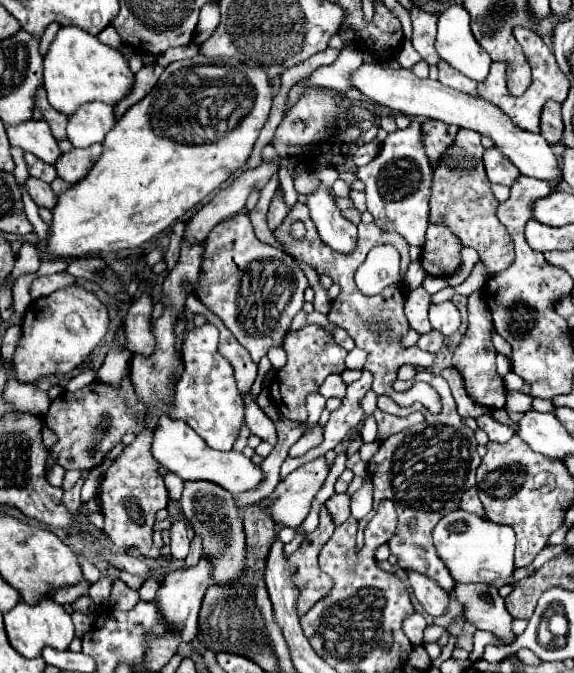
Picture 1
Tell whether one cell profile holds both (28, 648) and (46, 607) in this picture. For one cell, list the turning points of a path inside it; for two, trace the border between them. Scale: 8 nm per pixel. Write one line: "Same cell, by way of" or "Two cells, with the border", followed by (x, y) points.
Same cell, by way of (33, 628)

